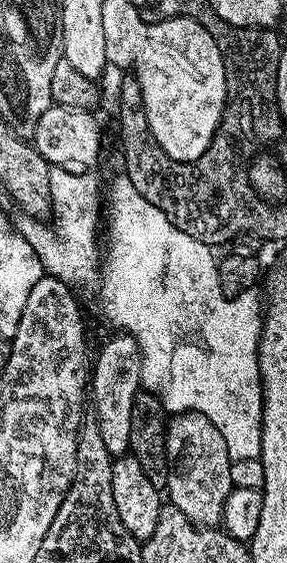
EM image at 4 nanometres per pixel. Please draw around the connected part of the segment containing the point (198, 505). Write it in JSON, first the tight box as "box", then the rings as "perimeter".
{"box":[165,411,233,527],"perimeter":[[[186,411],[174,414],[166,422],[165,436],[167,438],[167,474],[166,492],[171,492],[170,504],[180,509],[194,525],[200,527],[215,527],[223,518],[223,504],[230,494],[233,486],[231,484],[231,456],[227,453],[225,439],[221,439],[221,431],[205,419],[205,415]]]}

